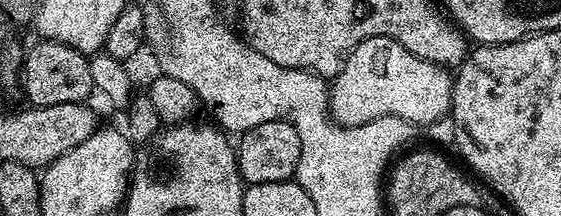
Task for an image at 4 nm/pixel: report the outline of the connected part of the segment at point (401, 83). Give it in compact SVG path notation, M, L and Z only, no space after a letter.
M369 37L347 53L329 91L330 116L339 125L363 125L381 117L399 117L418 127L433 126L451 112L454 83L449 68L412 55L391 37Z

